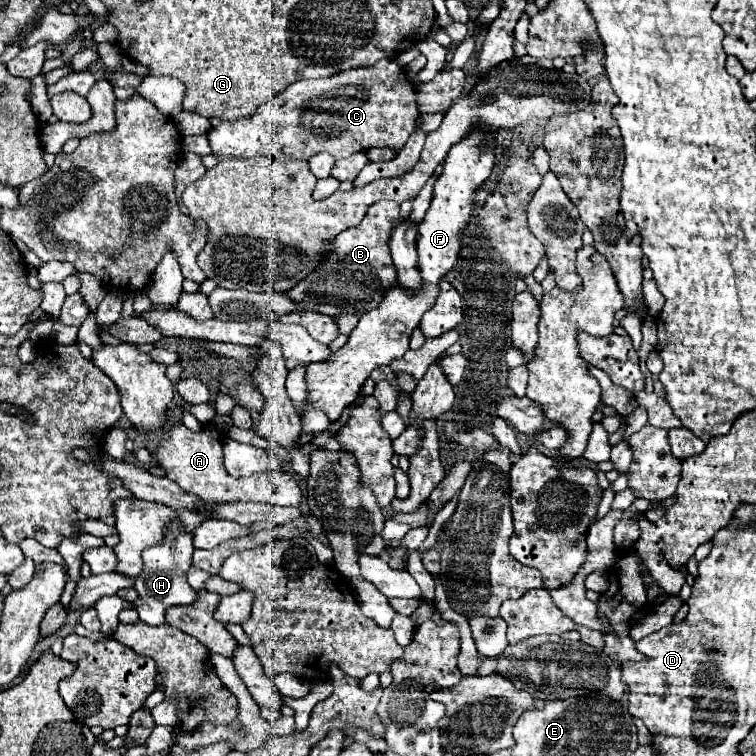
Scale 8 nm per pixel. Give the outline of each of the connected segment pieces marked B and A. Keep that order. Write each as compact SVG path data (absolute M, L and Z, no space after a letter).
M380 200L370 206L370 212L356 228L348 228L334 240L334 252L324 256L320 268L316 268L306 280L296 288L286 292L300 308L310 308L322 314L340 314L340 312L358 312L364 314L370 308L376 308L384 298L390 284L396 280L396 268L392 264L388 238L390 226L400 214L400 204Z
M184 424L172 426L162 434L162 446L158 446L154 458L166 472L170 480L174 480L182 490L200 496L208 504L218 502L264 502L278 506L298 506L302 498L302 490L298 480L284 472L262 472L252 478L234 478L224 468L222 456L224 436L210 424L204 424L202 432L190 432Z

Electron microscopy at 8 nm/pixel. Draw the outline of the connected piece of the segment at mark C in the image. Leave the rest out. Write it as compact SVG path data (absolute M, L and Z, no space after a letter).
M380 60L370 68L356 68L338 72L330 78L318 80L298 80L270 102L262 104L254 116L242 118L236 122L220 122L214 130L206 132L208 144L216 156L230 158L254 158L254 156L280 156L288 154L298 160L308 160L314 154L328 152L336 160L348 158L360 150L372 146L388 146L400 150L408 136L416 130L416 120L420 112L416 106L416 90L406 80L406 74L394 60Z

